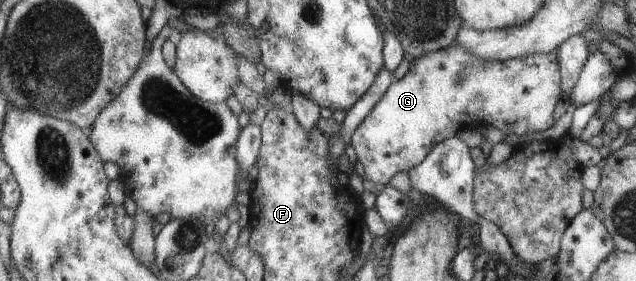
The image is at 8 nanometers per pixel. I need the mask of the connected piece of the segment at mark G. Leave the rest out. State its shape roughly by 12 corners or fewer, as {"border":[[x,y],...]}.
{"border":[[458,44],[394,79],[354,130],[385,186],[460,128],[545,131],[556,51],[504,62]]}

